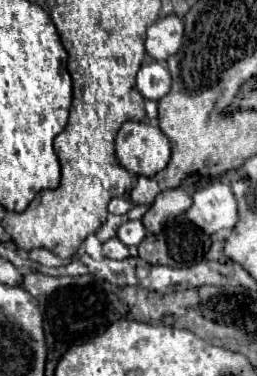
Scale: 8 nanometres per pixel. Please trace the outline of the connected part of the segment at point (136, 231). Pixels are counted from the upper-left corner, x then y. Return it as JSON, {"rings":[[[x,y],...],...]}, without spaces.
{"rings":[[[126,221],[120,229],[118,229],[118,239],[124,245],[138,245],[142,239],[146,237],[146,227],[142,225],[142,221]]]}

